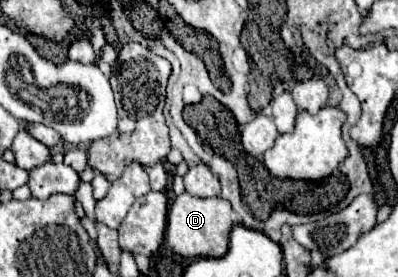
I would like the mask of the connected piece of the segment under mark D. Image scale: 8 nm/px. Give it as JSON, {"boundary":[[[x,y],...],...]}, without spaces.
{"boundary":[[[189,193],[179,195],[167,215],[167,245],[183,257],[223,257],[229,249],[229,233],[235,225],[235,213],[231,203],[221,197],[193,197]]]}

